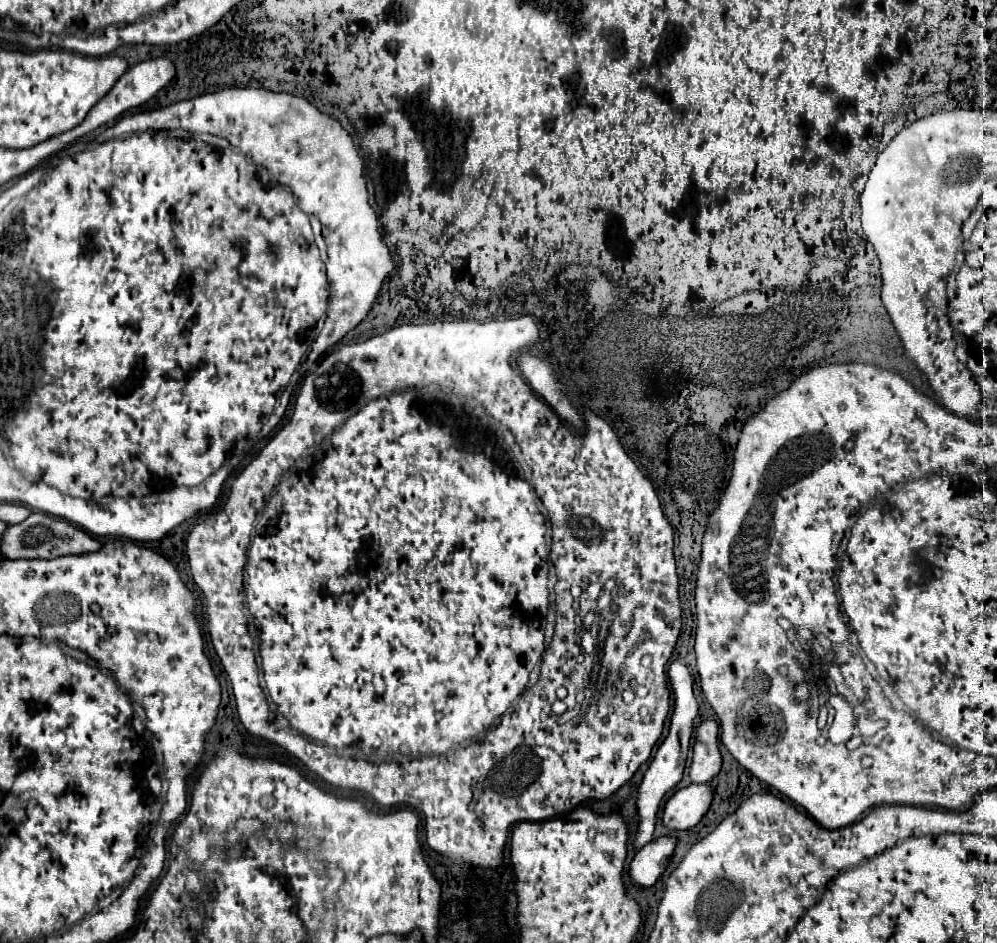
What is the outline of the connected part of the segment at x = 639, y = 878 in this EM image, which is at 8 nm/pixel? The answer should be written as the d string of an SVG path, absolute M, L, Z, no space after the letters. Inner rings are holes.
M663 836L655 842L649 842L643 850L635 854L629 864L629 878L637 888L647 890L657 882L657 878L667 868L667 862L675 850L675 842L677 840L671 836Z

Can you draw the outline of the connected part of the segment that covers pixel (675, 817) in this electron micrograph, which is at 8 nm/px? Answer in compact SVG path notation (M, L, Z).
M691 784L677 790L663 808L663 826L669 830L689 830L701 822L711 804L709 784Z

